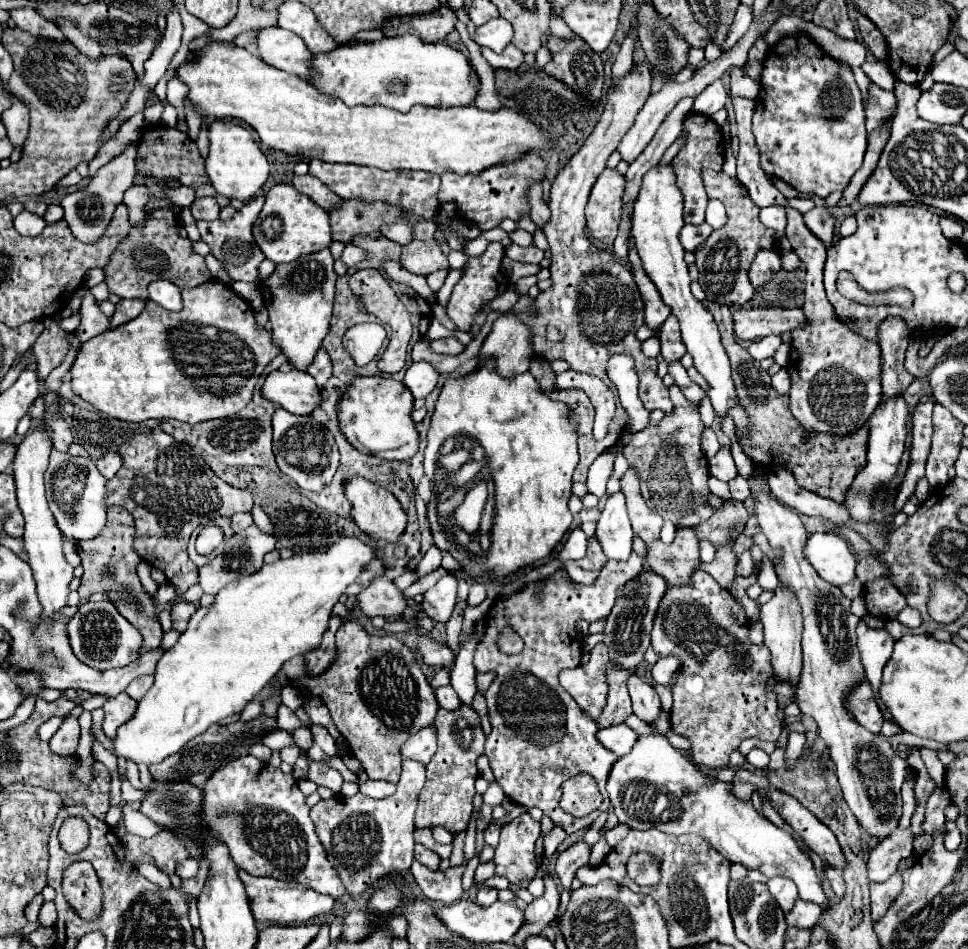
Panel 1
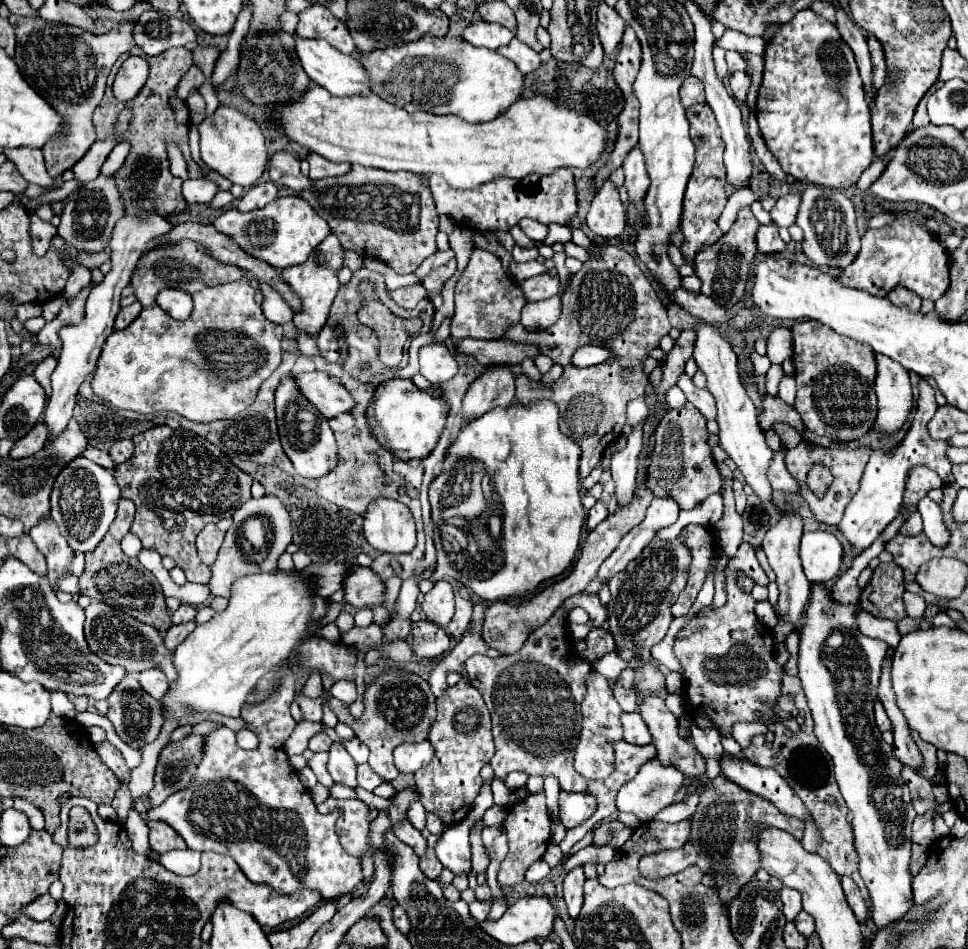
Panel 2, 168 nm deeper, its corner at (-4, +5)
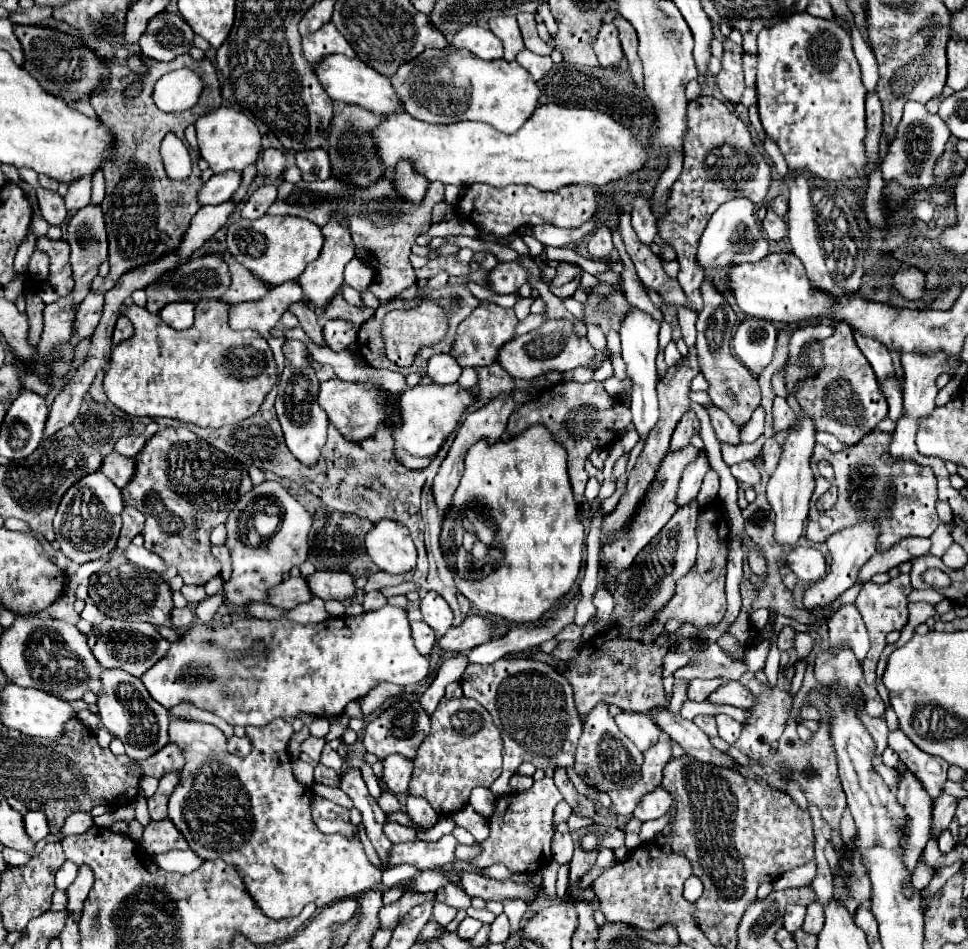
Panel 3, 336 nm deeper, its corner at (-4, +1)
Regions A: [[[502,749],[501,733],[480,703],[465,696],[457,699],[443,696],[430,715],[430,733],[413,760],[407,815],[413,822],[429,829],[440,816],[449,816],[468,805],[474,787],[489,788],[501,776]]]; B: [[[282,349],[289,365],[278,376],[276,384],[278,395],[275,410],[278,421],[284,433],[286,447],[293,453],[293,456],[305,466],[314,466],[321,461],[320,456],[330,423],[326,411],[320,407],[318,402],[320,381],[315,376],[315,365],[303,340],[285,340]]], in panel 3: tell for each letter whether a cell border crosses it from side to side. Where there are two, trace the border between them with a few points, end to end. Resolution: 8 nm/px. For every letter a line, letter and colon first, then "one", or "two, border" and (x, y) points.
A: two, border (409, 794), (422, 796), (440, 815)
B: one

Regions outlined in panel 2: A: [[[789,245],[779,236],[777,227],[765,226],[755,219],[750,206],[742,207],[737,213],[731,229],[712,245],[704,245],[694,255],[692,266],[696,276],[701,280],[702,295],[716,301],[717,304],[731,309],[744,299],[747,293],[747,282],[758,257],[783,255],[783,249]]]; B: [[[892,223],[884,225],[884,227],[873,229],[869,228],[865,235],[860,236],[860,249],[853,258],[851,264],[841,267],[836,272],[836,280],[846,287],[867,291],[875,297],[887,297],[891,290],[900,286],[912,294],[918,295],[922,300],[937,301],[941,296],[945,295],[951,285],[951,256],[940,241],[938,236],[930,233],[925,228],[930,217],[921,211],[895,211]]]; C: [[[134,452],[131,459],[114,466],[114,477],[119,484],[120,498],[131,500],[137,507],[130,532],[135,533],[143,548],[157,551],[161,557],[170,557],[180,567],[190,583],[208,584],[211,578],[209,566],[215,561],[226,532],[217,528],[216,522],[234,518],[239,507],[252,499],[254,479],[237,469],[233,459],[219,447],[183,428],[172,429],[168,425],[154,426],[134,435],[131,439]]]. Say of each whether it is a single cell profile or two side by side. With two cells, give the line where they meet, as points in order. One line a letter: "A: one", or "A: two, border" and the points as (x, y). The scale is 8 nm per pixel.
A: two, border (762, 226), (755, 233), (755, 246), (758, 256)
B: one
C: two, border (215, 522), (209, 522), (195, 538), (197, 556), (208, 566)

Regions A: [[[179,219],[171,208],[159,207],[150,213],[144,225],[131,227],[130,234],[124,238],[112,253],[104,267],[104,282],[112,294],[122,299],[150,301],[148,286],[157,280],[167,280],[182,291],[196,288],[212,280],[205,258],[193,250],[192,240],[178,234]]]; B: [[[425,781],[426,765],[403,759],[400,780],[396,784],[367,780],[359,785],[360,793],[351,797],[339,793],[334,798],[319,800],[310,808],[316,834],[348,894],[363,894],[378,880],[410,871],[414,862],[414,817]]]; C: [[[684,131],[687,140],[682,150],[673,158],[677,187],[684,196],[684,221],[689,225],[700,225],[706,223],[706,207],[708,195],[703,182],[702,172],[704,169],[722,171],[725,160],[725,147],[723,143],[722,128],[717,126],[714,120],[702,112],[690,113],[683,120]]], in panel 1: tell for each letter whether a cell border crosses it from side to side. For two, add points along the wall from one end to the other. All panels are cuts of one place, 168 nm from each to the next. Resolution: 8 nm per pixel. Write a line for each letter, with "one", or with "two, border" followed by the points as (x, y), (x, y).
A: one
B: two, border (396, 784), (392, 793), (378, 799), (366, 797), (359, 793)
C: one

